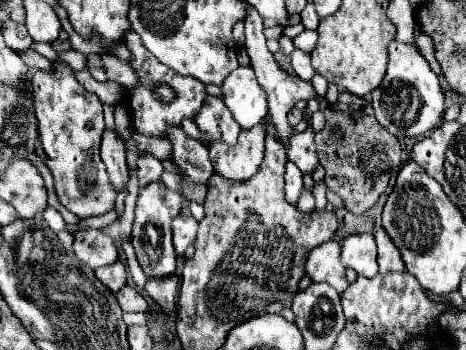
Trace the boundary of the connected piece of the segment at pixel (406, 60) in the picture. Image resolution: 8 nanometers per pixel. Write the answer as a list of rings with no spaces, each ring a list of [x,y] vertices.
[[[392,41],[388,45],[388,53],[390,63],[386,77],[382,85],[372,91],[372,105],[378,123],[396,137],[420,137],[434,131],[434,127],[438,127],[442,121],[446,109],[446,95],[438,83],[438,75],[430,69],[422,53],[410,43]]]

